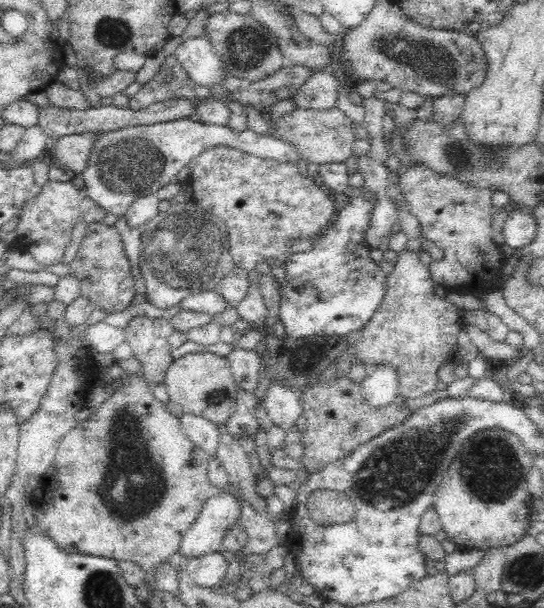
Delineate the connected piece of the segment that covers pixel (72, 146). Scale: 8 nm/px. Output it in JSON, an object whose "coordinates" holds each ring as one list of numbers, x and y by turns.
{"coordinates":[[95,132,65,135,51,140,51,148,59,165,69,174,82,172,91,155]]}

